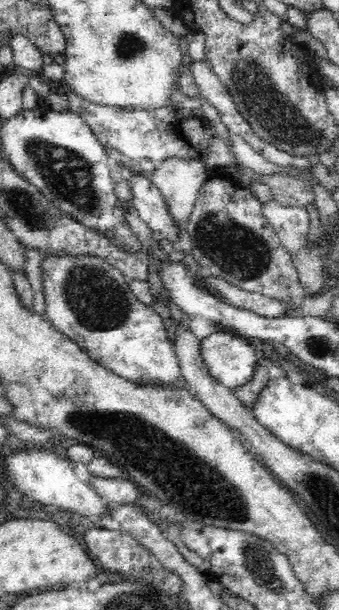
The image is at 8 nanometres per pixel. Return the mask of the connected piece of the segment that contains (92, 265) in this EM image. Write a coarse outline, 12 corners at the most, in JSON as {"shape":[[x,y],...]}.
{"shape":[[95,254],[44,258],[45,313],[96,364],[186,387],[160,314]]}

